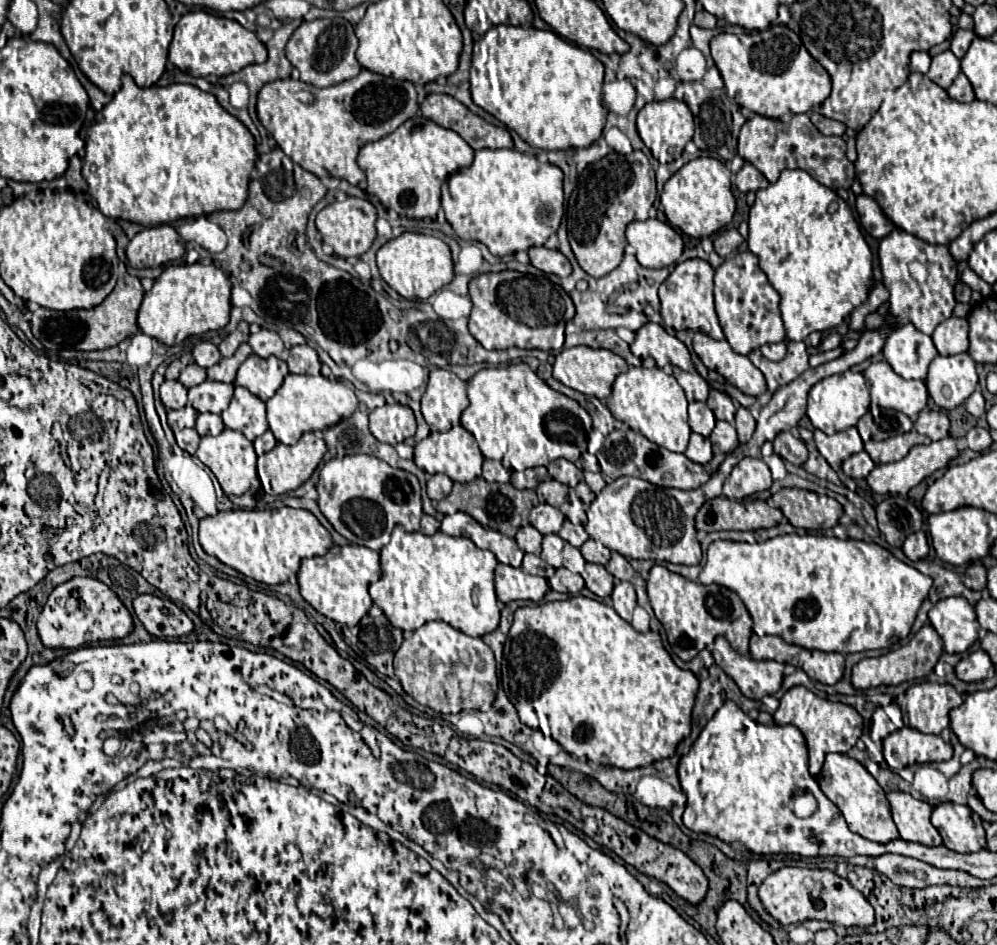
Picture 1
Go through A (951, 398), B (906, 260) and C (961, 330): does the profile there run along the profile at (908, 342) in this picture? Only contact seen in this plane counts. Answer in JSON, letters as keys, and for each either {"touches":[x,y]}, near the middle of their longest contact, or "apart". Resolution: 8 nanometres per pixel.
{"A":{"touches":[928,366]},"B":{"touches":[915,328]},"C":{"touches":[934,344]}}

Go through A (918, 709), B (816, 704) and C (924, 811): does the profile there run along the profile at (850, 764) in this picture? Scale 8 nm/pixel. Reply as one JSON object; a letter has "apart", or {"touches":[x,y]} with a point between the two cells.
{"A":"apart","B":{"touches":[825,757]},"C":{"touches":[892,816]}}

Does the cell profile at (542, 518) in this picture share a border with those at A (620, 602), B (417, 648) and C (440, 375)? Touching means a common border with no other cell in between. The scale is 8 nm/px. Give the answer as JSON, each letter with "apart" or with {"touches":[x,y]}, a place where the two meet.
{"A":"apart","B":"apart","C":"apart"}

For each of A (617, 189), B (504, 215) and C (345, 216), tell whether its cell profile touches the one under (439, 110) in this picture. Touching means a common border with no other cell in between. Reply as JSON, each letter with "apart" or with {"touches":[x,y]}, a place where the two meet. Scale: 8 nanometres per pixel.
{"A":"apart","B":{"touches":[494,148]},"C":"apart"}

